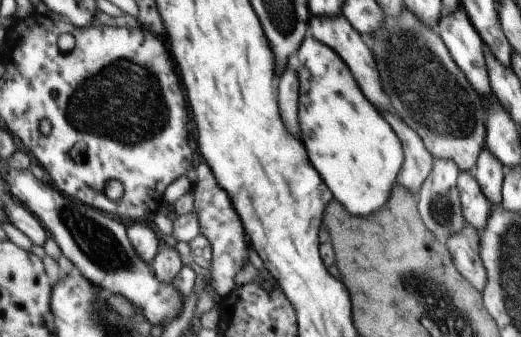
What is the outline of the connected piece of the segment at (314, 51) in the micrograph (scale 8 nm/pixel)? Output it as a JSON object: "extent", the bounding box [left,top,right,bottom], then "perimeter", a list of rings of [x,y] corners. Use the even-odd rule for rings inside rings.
{"extent":[293,37,403,216],"perimeter":[[[313,37],[302,40],[296,52],[293,66],[298,78],[297,120],[299,138],[306,144],[306,152],[310,152],[310,164],[318,168],[318,176],[326,182],[326,186],[349,213],[368,216],[376,212],[388,202],[390,188],[402,164],[403,152],[399,138],[384,122],[382,115],[362,94],[355,77],[344,61],[327,45],[316,41]]]}

